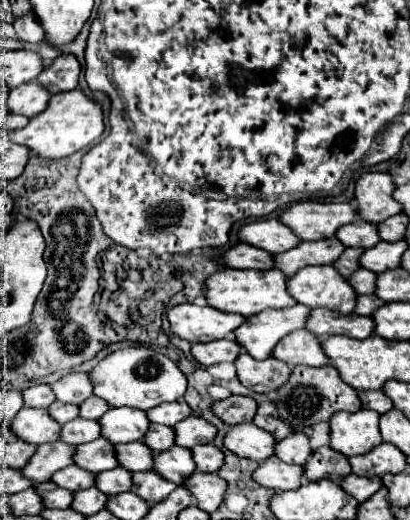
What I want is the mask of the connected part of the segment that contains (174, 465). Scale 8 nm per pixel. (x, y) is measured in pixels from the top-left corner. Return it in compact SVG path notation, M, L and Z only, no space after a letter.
M171 446L165 452L159 452L155 456L155 468L157 472L161 472L163 478L175 482L175 484L183 484L197 468L195 468L195 460L189 448L181 448L181 446Z

